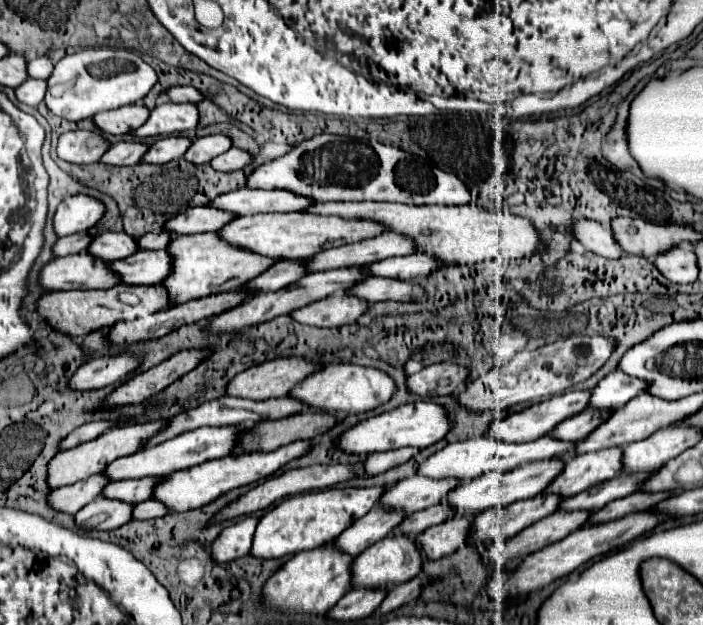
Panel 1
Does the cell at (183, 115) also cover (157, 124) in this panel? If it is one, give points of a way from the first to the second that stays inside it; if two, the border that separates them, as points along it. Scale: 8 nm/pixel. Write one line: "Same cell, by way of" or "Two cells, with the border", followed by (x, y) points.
Same cell, by way of (170, 115)

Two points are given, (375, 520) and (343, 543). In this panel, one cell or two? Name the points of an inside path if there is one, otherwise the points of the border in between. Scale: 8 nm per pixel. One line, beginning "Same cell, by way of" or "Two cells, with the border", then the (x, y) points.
Same cell, by way of (361, 531)

